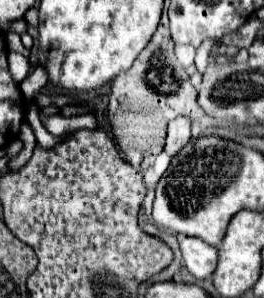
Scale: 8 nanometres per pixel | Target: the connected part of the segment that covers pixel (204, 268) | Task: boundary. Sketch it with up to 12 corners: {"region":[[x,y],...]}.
{"region":[[182,238],[180,252],[188,272],[212,276],[218,250],[200,238]]}

